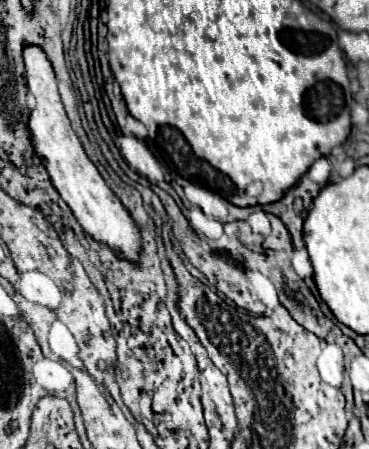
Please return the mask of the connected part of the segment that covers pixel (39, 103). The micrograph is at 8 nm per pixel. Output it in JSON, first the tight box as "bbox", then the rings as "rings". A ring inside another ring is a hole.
{"bbox":[22,45,140,261],"rings":[[[24,45],[22,49],[24,59],[24,79],[28,85],[28,91],[36,99],[36,107],[32,109],[28,117],[28,131],[32,137],[32,147],[36,149],[42,165],[46,167],[56,191],[66,201],[66,205],[72,209],[74,217],[82,225],[82,229],[96,241],[102,241],[118,251],[118,255],[136,261],[140,251],[140,233],[128,215],[128,211],[122,207],[120,199],[112,193],[112,189],[106,185],[94,163],[84,153],[80,139],[76,137],[74,129],[70,127],[70,121],[66,117],[64,105],[58,95],[52,63],[48,61],[44,49],[40,45]]]}

